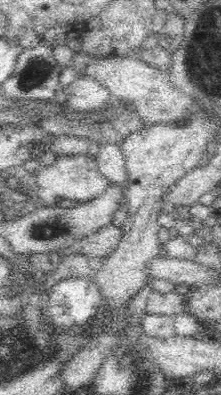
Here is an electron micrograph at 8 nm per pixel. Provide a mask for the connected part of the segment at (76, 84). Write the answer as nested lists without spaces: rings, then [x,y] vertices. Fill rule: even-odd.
[[[83,74],[78,75],[64,93],[67,106],[77,112],[91,112],[111,98],[110,92],[97,79]]]

